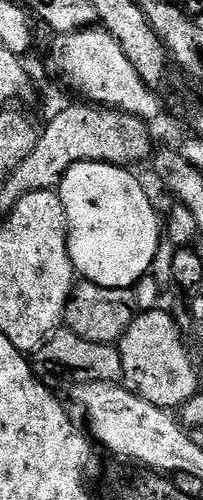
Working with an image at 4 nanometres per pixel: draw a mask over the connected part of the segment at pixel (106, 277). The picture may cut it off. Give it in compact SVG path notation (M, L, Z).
M77 163L61 176L59 194L69 222L69 256L74 272L95 285L136 288L136 283L150 274L163 234L162 216L157 216L157 207L143 191L138 176L114 163Z

